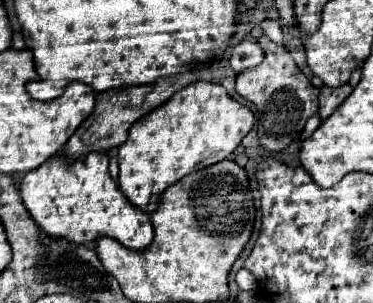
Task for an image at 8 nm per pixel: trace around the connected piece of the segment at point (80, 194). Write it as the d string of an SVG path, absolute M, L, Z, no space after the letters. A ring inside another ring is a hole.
M89 152L77 160L67 160L65 154L55 154L37 170L21 178L21 198L31 218L49 236L67 238L77 244L91 246L99 236L111 236L127 248L143 250L153 240L151 216L133 208L119 186L109 176L109 154Z

